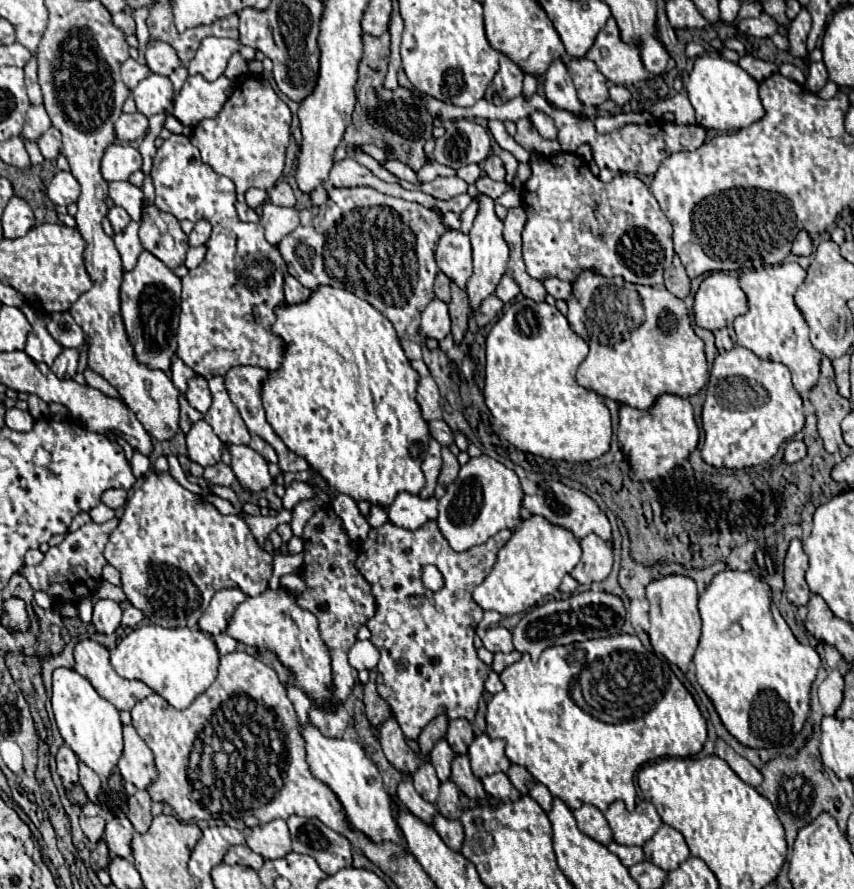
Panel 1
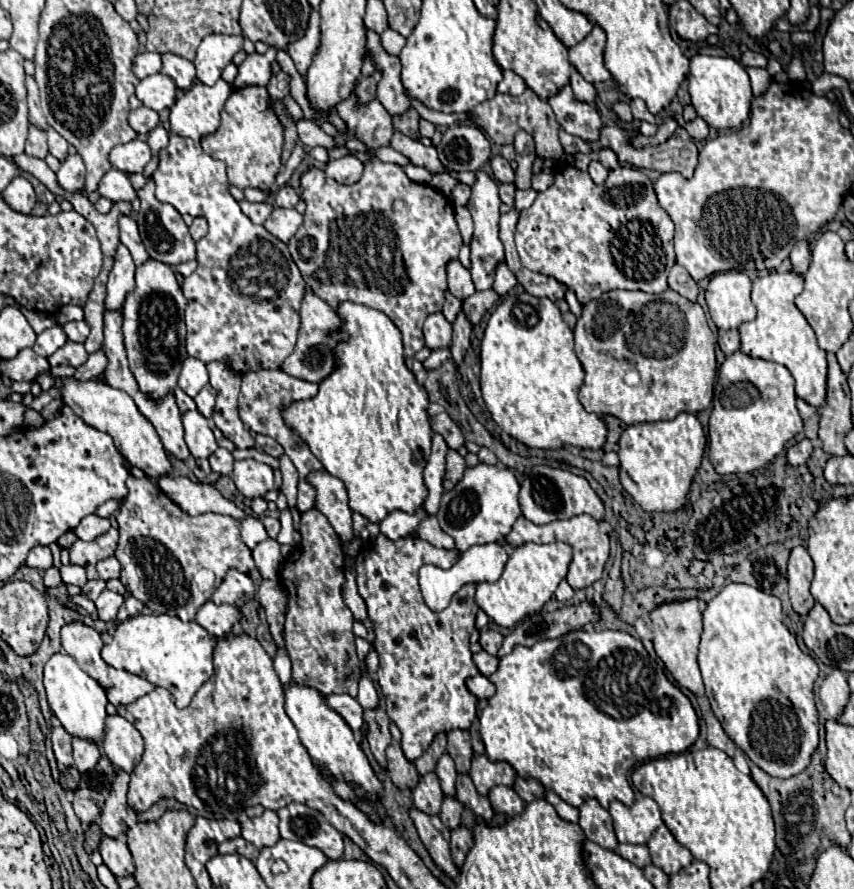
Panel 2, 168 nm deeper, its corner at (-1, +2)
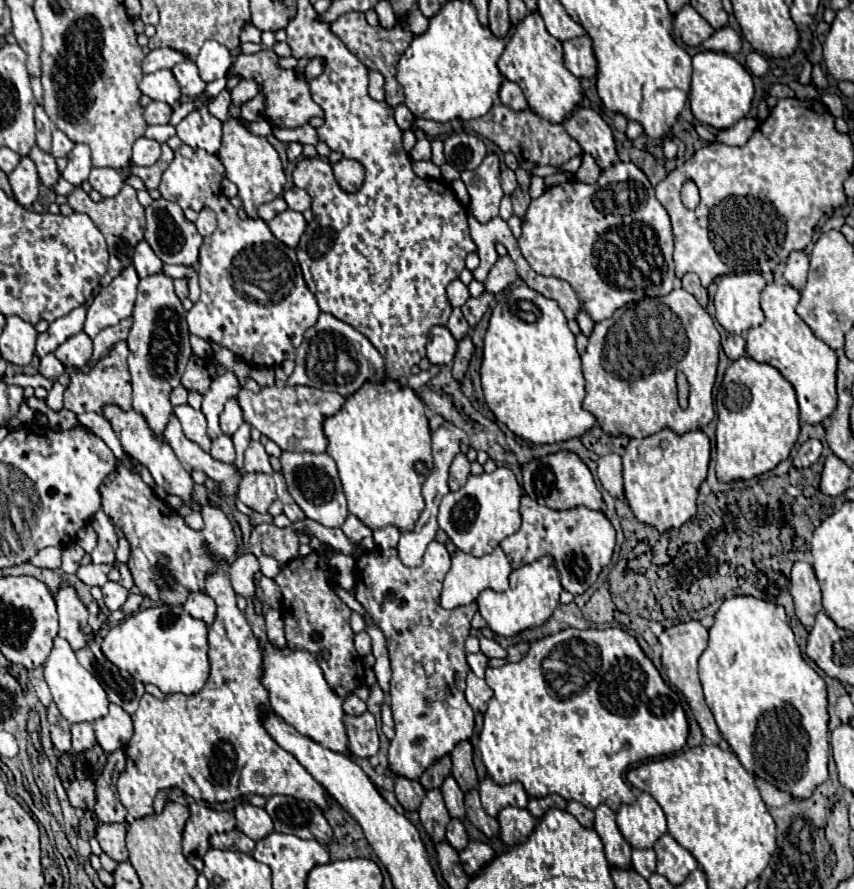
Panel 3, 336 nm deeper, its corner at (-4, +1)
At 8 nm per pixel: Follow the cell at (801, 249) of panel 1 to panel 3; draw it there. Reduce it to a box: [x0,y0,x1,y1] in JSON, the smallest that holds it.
[785,250,809,290]

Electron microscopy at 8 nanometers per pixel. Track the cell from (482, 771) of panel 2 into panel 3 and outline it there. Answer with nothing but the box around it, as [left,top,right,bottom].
[479,776,527,816]

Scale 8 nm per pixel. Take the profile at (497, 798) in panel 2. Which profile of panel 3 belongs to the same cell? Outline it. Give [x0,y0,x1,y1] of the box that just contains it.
[497,806,537,846]

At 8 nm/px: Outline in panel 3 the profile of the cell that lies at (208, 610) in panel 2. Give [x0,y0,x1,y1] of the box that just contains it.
[185,592,217,626]

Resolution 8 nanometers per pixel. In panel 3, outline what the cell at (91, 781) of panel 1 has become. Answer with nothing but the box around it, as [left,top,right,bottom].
[71,722,97,754]

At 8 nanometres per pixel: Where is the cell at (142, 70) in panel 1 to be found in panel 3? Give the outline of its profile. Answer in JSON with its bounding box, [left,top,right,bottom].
[143,48,185,74]

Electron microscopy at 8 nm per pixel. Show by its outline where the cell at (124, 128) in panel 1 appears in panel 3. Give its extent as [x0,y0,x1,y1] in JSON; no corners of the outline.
[143,102,171,124]

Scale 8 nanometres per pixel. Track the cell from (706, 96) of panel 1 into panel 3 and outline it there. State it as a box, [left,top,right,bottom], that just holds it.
[689,52,753,130]

